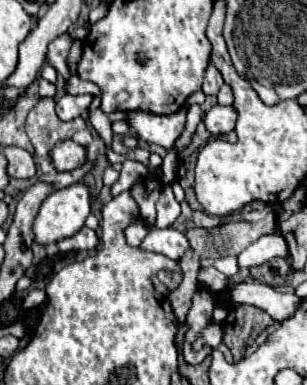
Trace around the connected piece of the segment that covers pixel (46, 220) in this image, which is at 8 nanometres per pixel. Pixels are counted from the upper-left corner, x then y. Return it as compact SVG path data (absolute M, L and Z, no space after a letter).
M72 184L52 192L34 220L34 240L40 246L74 236L90 214L90 192L84 184Z

